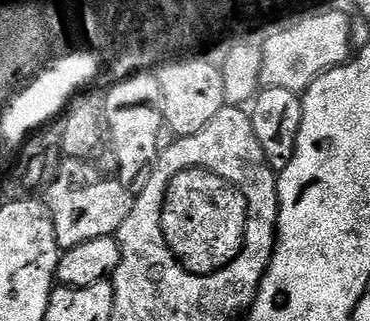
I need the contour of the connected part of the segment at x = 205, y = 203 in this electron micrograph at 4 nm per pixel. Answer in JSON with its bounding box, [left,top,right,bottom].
[162,168,248,275]

